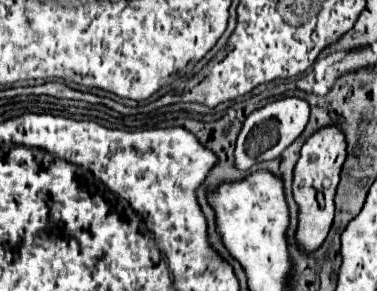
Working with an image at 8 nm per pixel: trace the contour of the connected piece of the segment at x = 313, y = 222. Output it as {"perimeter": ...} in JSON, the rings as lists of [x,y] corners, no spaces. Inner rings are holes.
{"perimeter":[[[336,126],[316,131],[302,146],[302,156],[294,168],[294,200],[300,206],[300,222],[296,240],[306,254],[314,252],[328,236],[334,218],[334,194],[340,180],[340,170],[346,160],[346,136]]]}

